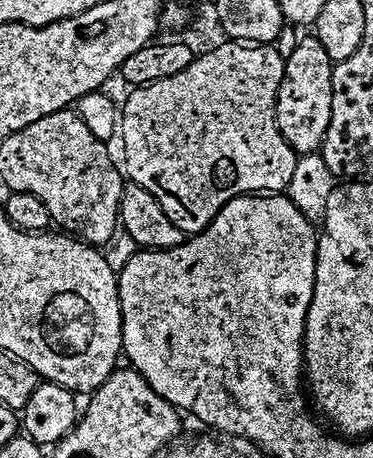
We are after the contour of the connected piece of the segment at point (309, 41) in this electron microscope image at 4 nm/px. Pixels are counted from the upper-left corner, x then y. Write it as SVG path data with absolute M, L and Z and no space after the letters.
M314 34L304 35L297 46L286 53L281 86L275 99L275 121L279 124L281 134L297 154L319 152L323 139L327 136L333 110L332 67L329 54L325 54L325 46L321 46Z

